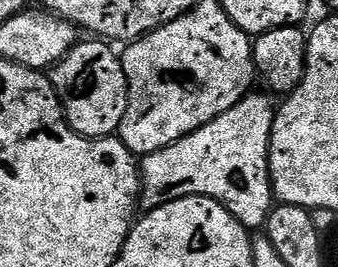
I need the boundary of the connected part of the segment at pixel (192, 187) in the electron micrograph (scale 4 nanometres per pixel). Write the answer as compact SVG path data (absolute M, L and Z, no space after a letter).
M250 92L248 97L242 99L235 107L231 107L231 111L223 111L223 115L211 119L211 123L191 131L191 135L159 151L144 154L139 165L139 172L143 178L143 192L139 197L142 210L157 209L161 205L184 197L210 197L219 202L224 209L231 211L234 219L250 231L260 230L266 224L275 206L273 180L269 178L269 144L275 116L275 101L273 105L274 98L268 92L257 92Z

